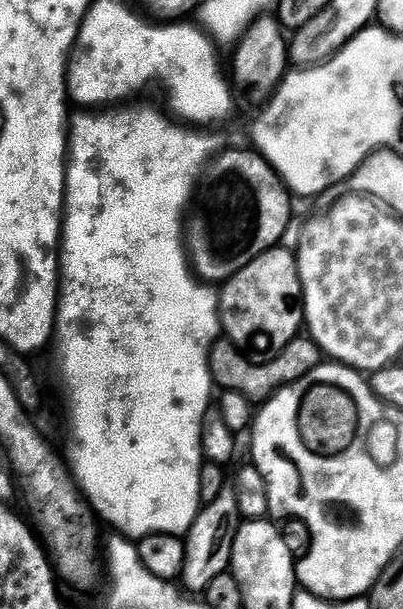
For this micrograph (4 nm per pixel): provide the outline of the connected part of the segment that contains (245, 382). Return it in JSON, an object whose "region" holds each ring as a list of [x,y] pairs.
{"region":[[[308,335],[294,337],[291,343],[287,343],[287,347],[276,350],[270,361],[252,361],[251,358],[244,357],[241,352],[242,350],[228,339],[214,341],[213,348],[209,350],[209,374],[224,392],[243,395],[251,403],[268,401],[278,391],[294,385],[296,381],[315,371],[315,367],[323,364],[320,347]]]}

